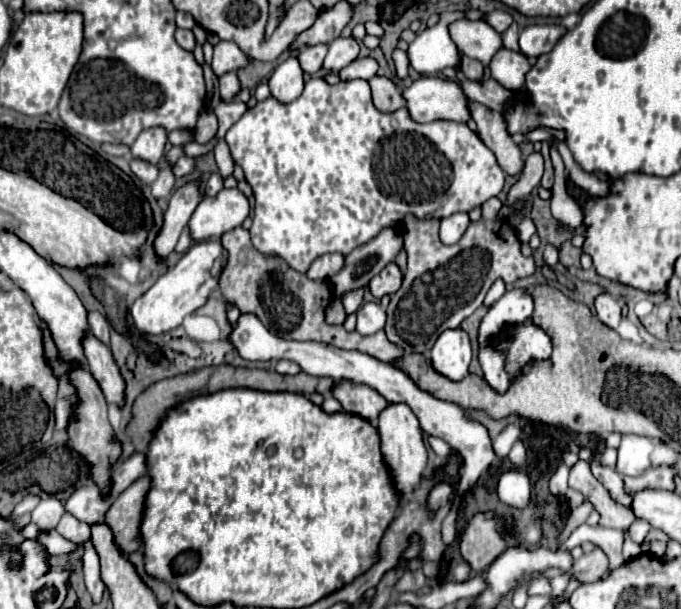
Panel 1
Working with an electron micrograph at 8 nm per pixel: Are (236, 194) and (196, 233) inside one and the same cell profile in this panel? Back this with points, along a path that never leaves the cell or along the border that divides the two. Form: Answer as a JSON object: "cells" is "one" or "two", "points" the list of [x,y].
{"cells":"one","points":[[217,214]]}

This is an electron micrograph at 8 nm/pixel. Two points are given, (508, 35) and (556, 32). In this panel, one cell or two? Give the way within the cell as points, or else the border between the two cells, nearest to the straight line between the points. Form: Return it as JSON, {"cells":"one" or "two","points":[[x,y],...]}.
{"cells":"two","points":[[521,29],[519,39],[521,52]]}

